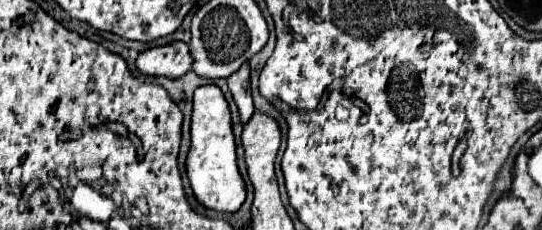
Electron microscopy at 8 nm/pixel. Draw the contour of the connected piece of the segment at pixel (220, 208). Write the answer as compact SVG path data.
M199 86L193 98L193 120L191 120L191 150L187 156L187 176L195 198L217 212L237 212L245 202L247 190L243 176L237 168L235 136L231 128L231 110L219 86Z

